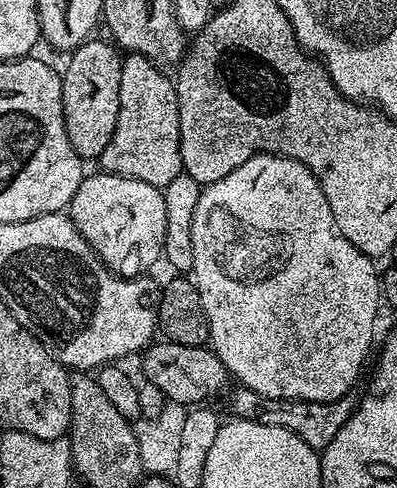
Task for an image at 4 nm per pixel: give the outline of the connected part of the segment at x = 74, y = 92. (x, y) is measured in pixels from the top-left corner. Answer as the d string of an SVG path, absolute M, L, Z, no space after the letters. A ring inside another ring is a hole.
M87 39L69 54L70 62L66 70L61 70L62 102L64 103L64 123L72 147L83 159L101 158L104 147L116 131L116 119L120 111L120 71L122 57L119 50L109 40Z

